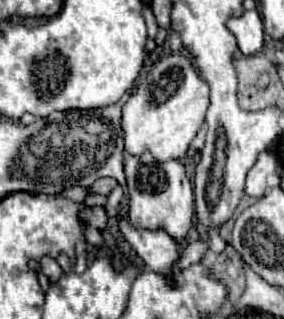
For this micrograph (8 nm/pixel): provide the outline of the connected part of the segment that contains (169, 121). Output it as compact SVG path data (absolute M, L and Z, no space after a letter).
M169 54L153 64L145 80L123 106L125 148L129 154L149 150L159 162L181 160L205 122L209 84L197 72L189 56Z

